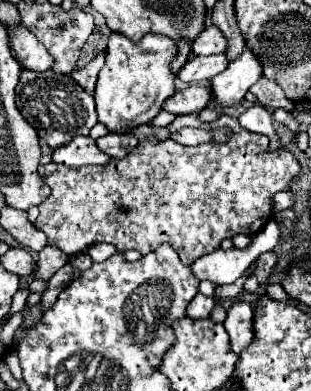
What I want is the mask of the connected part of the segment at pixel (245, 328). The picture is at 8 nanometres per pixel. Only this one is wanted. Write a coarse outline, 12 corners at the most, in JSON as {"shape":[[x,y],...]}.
{"shape":[[235,302],[225,330],[239,354],[253,340],[253,308]]}

